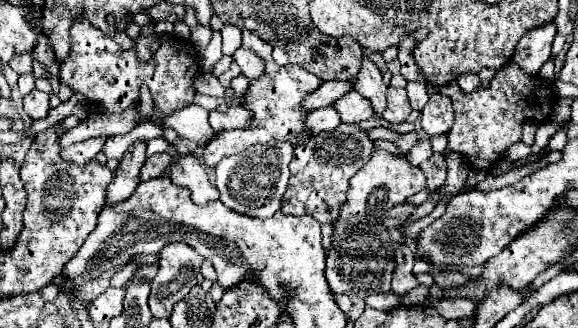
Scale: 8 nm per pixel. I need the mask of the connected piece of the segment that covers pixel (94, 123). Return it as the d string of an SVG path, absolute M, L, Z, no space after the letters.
M137 108L133 112L125 112L121 116L101 116L101 114L89 114L85 120L81 120L75 128L63 132L59 136L61 148L71 146L75 142L83 142L89 138L99 138L99 136L115 136L115 134L127 134L133 130L133 126L139 122Z

